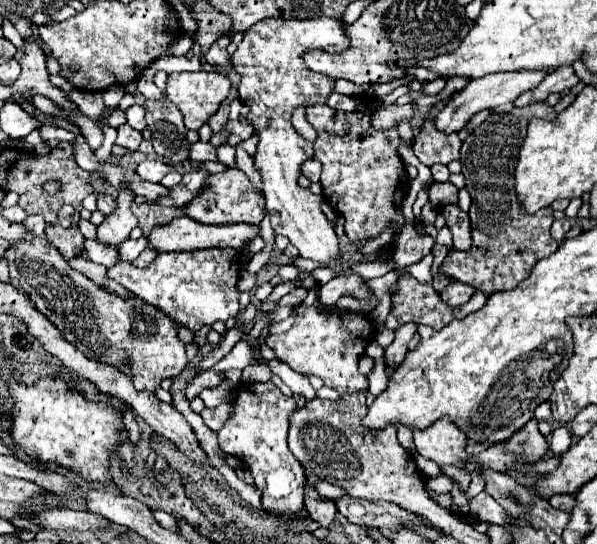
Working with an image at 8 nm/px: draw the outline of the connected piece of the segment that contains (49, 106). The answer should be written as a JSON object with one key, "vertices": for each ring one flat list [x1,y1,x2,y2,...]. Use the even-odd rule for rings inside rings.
{"vertices":[[32,96,32,104,36,106,36,110,38,112,42,112,42,114,54,114,54,116,64,116,66,118,66,114,62,112,62,110,58,110,56,108,56,104,52,104,52,100,48,100,46,96]]}

